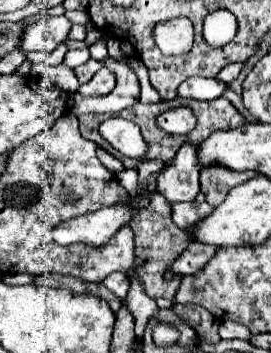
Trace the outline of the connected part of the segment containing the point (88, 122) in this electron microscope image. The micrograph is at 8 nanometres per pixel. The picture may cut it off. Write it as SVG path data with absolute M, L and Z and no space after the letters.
M87 113L87 115L79 115L79 129L81 129L81 135L89 141L93 141L97 147L109 151L113 157L117 157L125 167L137 167L139 163L137 161L131 161L129 157L121 155L117 149L113 149L101 135L99 135L99 123L105 121L105 113Z

